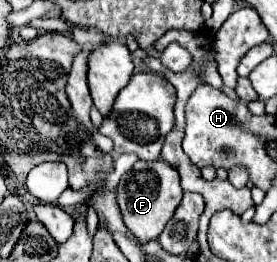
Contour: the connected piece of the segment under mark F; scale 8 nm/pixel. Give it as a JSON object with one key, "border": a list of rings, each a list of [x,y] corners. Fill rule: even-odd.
{"border":[[[139,160],[127,174],[121,176],[121,182],[117,186],[117,204],[121,210],[123,222],[127,230],[143,244],[159,238],[167,220],[173,216],[175,208],[179,206],[181,196],[183,196],[183,190],[179,186],[177,170],[165,164],[163,160],[157,160],[157,162]]]}

